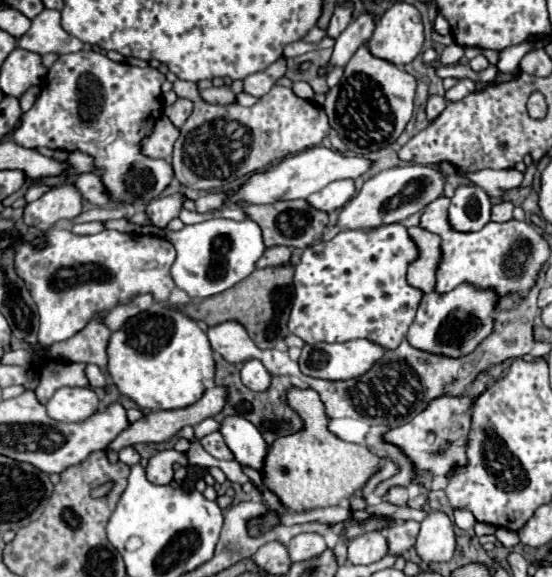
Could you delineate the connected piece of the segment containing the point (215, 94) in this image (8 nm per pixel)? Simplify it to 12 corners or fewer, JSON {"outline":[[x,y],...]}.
{"outline":[[229,86],[199,90],[207,104],[237,104],[237,94]]}

